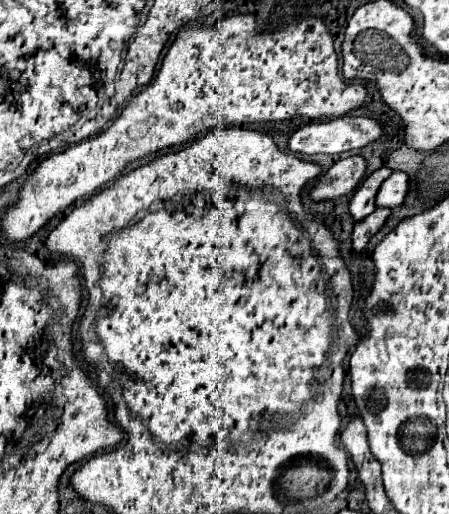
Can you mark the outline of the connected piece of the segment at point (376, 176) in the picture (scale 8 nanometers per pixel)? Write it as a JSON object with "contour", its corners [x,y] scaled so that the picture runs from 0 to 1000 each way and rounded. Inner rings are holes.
{"contour":[[[846,327],[837,335],[829,335],[811,358],[802,362],[802,370],[784,381],[780,389],[780,416],[788,420],[788,428],[806,428],[815,424],[833,405],[837,405],[837,374],[846,366],[846,358],[873,339],[869,327]]]}

